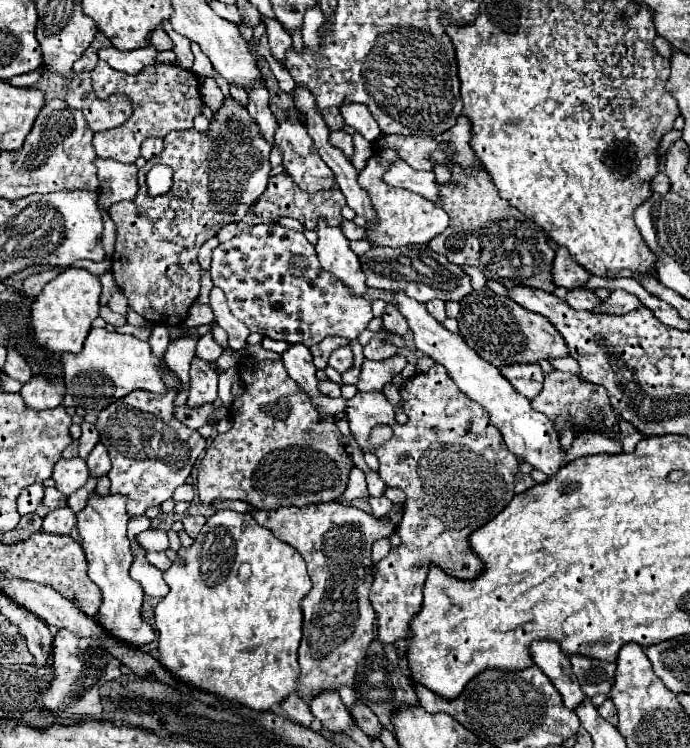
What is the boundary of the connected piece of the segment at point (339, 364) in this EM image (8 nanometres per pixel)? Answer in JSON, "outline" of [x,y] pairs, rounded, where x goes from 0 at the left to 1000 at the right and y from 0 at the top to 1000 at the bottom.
{"outline":[[[488,464],[488,467],[480,472],[480,477],[477,477],[477,488],[480,488],[483,493],[488,493],[491,499],[503,496],[503,493],[512,488],[512,472],[509,472],[509,467],[506,467],[506,464]]]}

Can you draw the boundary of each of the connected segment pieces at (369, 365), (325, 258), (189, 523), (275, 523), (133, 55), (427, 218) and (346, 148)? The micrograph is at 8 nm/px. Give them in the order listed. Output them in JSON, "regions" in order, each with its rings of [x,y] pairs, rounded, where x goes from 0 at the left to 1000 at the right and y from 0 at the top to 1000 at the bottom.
{"regions":[[[[570,475],[567,480],[558,483],[535,483],[529,480],[523,488],[523,501],[517,520],[523,525],[532,523],[555,523],[555,517],[567,509],[567,504],[587,492],[590,480],[581,475]]],[[[471,293],[459,295],[459,341],[471,362],[480,362],[488,373],[503,378],[514,394],[529,394],[529,368],[523,362],[520,344],[509,336],[506,320],[494,303],[474,301]]],[[[283,689],[283,691],[265,691],[265,705],[268,705],[268,710],[271,710],[271,715],[274,718],[286,718],[288,715],[288,707],[291,707],[291,702],[297,699],[297,691],[294,689]]],[[[488,670],[477,672],[462,672],[462,675],[445,675],[445,678],[410,678],[410,680],[396,680],[396,683],[370,683],[367,686],[370,697],[387,707],[396,710],[399,718],[407,723],[419,726],[428,731],[442,753],[448,771],[454,777],[451,793],[439,801],[439,854],[433,865],[433,918],[430,929],[439,934],[454,934],[468,924],[491,924],[494,918],[514,918],[514,902],[517,892],[526,884],[532,865],[543,853],[543,816],[535,803],[535,787],[541,779],[538,769],[538,731],[546,721],[564,718],[572,710],[572,702],[555,691],[543,691],[538,686],[529,686],[517,678],[497,675]]],[[[158,63],[158,66],[143,66],[141,74],[143,79],[155,82],[164,92],[175,92],[184,98],[201,98],[207,90],[225,82],[228,68],[222,63],[196,66],[196,68],[172,68],[167,63]]],[[[549,189],[541,191],[541,207],[532,213],[529,226],[520,231],[520,245],[526,253],[538,258],[541,277],[546,282],[546,303],[532,309],[532,317],[543,328],[558,328],[558,330],[581,330],[581,328],[596,328],[596,325],[622,325],[630,314],[642,311],[651,301],[651,287],[636,279],[630,271],[616,266],[613,261],[604,261],[590,253],[575,253],[567,250],[555,242],[555,231],[567,218],[581,213],[572,199],[552,197]]],[[[483,175],[480,178],[480,191],[486,191],[486,197],[491,197],[503,213],[512,210],[512,186],[509,186],[506,178]]]]}

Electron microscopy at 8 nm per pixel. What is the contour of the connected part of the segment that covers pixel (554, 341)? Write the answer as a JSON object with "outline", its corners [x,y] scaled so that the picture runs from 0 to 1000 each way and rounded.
{"outline":[[[700,386],[686,389],[677,394],[677,400],[668,400],[665,408],[665,448],[671,448],[677,461],[717,491],[743,485],[781,485],[787,480],[810,480],[825,475],[825,464],[816,456],[816,448],[810,448],[796,426],[752,410],[735,397],[723,397],[714,389]]]}

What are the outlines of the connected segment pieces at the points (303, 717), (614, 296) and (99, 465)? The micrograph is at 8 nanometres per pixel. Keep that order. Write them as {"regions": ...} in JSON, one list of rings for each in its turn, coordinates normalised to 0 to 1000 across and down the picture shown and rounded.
{"regions":[[[[428,926],[416,929],[407,937],[407,948],[416,953],[416,959],[430,964],[433,969],[451,969],[454,967],[454,953],[451,953],[448,943],[436,932],[430,932]]],[[[894,386],[886,392],[886,397],[874,405],[871,413],[862,413],[862,418],[888,418],[888,421],[906,421],[912,416],[926,413],[932,405],[926,402],[923,394],[909,392],[903,386]]],[[[149,592],[138,595],[138,600],[126,611],[126,622],[129,622],[132,635],[138,635],[138,638],[146,638],[146,635],[152,635],[161,627],[161,614],[158,614],[155,598]]]]}

